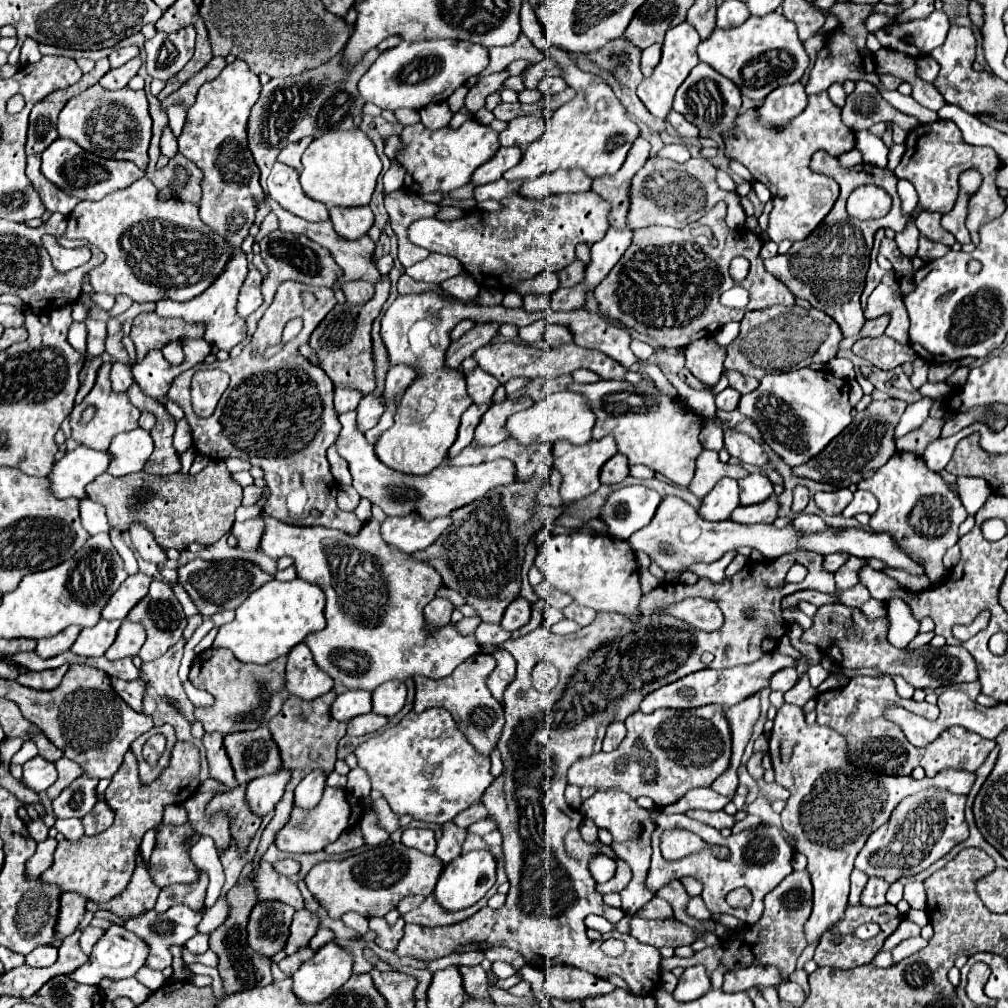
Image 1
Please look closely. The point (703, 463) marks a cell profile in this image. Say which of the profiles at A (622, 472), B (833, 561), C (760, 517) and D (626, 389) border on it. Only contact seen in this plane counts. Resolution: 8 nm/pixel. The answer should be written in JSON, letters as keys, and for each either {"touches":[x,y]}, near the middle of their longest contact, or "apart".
{"A":"apart","B":"apart","C":"apart","D":{"touches":[695,468]}}

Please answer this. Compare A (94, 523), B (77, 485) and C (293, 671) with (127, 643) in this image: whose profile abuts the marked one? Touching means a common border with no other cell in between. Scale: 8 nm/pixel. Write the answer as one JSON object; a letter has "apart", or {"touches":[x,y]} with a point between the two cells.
{"A":"apart","B":"apart","C":"apart"}

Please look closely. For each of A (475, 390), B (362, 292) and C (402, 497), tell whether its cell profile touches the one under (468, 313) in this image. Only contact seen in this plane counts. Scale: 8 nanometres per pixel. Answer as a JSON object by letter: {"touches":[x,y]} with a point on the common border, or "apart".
{"A":{"touches":[466,389]},"B":"apart","C":{"touches":[401,471]}}

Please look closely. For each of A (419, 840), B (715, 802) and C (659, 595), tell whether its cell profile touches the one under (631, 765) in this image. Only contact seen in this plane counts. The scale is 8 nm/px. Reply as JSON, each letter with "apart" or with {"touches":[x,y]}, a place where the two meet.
{"A":"apart","B":{"touches":[684,795]},"C":{"touches":[577,759]}}

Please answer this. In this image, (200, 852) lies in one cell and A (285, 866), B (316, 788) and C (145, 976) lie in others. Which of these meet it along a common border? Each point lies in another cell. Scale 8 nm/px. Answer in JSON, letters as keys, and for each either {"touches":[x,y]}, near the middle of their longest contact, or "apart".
{"A":"apart","B":"apart","C":"apart"}

